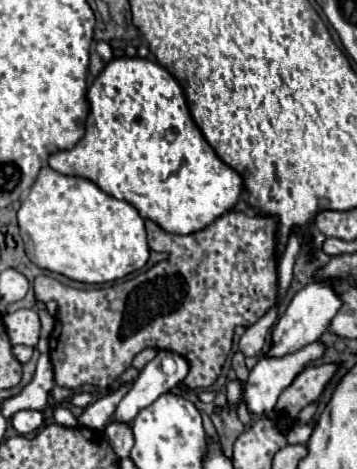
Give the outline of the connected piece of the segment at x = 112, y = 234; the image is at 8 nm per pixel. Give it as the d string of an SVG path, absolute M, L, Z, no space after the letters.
M43 167L39 171L39 177L33 183L27 199L19 207L17 219L19 219L19 229L21 229L27 257L37 267L49 269L53 273L61 273L73 281L91 283L91 285L117 281L145 267L149 259L145 221L133 205L103 193L89 179L63 175L63 173L53 171L51 167Z

